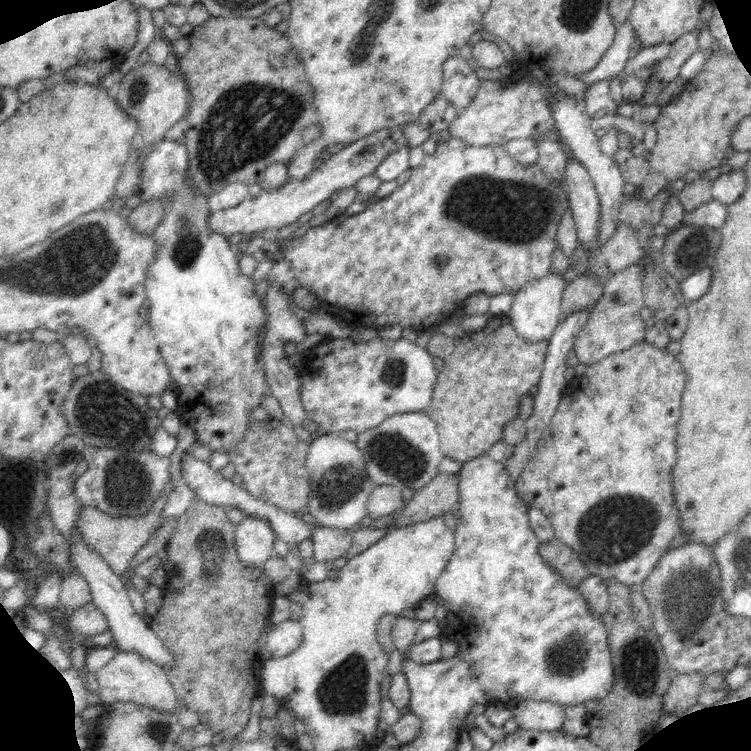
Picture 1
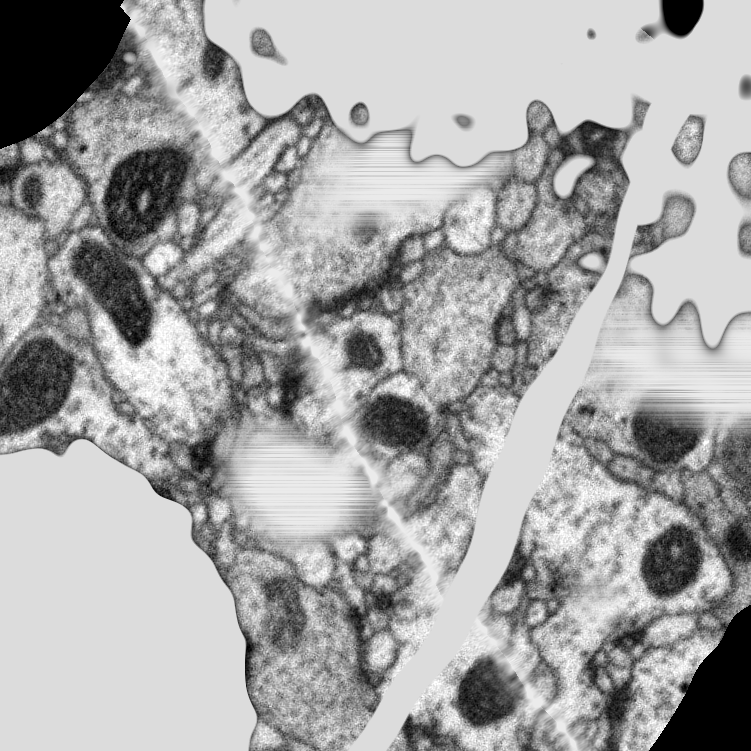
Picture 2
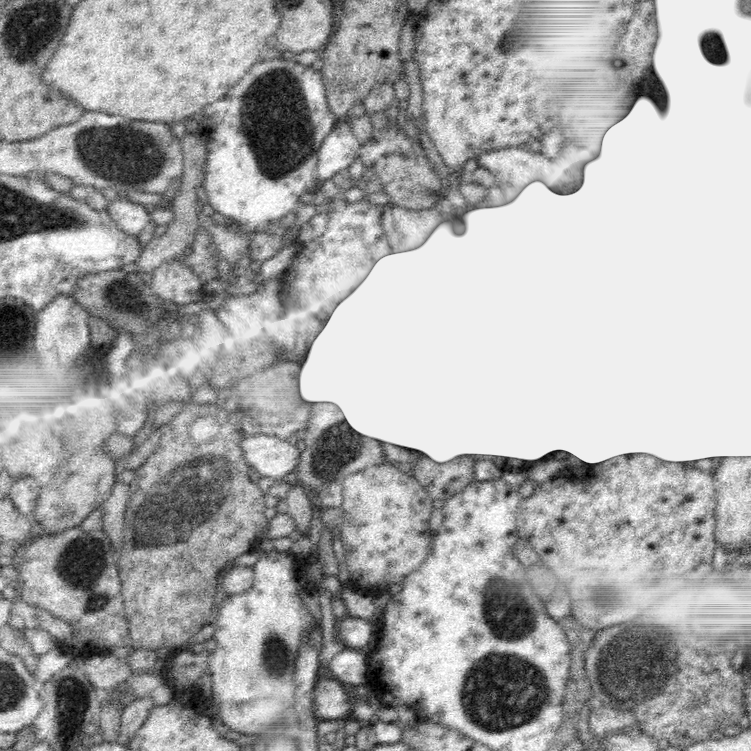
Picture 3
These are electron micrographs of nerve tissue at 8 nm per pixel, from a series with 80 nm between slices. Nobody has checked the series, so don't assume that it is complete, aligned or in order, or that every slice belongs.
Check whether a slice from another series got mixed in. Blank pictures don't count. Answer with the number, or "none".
none

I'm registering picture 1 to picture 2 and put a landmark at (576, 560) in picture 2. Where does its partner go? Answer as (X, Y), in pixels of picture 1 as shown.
(480, 616)

